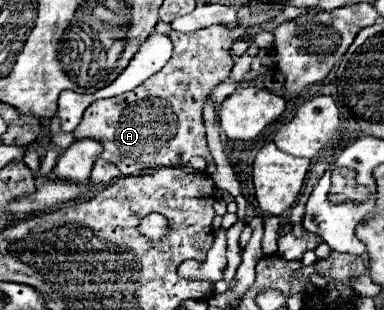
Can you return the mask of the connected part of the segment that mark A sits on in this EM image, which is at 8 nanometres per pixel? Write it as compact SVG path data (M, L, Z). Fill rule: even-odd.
M238 23L234 27L212 25L190 35L172 31L172 59L136 89L88 105L80 125L74 131L76 139L98 139L104 145L102 157L114 163L122 175L136 175L140 171L160 167L182 167L194 155L208 163L208 173L214 173L216 163L208 161L210 151L206 145L202 105L206 95L220 81L224 81L232 69L232 43L248 37L252 37L250 27ZM192 69L196 69L196 75Z

